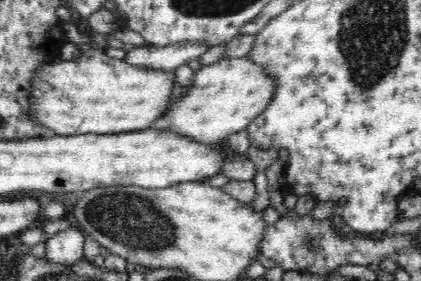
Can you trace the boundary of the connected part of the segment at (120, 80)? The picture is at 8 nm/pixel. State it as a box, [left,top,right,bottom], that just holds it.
[30,21,176,135]

